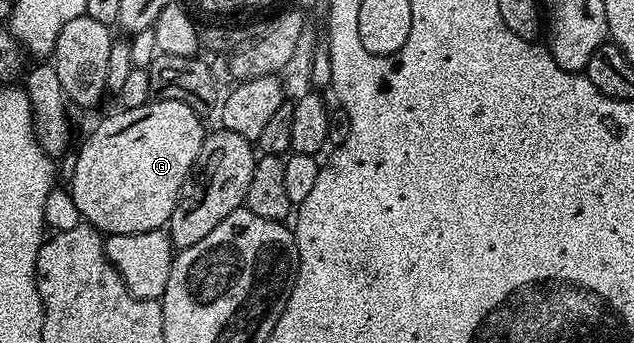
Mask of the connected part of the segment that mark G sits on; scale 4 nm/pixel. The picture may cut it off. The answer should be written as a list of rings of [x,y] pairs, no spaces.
[[[151,99],[140,107],[119,108],[117,112],[104,118],[79,147],[68,192],[72,195],[83,222],[94,226],[103,235],[128,235],[136,231],[163,228],[169,222],[182,185],[190,176],[190,170],[200,155],[200,147],[208,132],[207,126],[202,126],[203,118],[192,111],[188,103]]]

